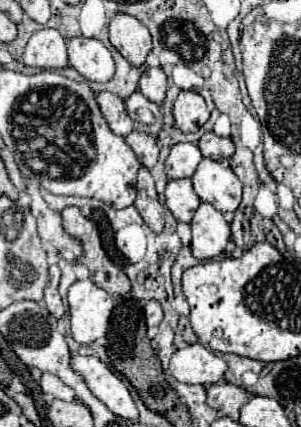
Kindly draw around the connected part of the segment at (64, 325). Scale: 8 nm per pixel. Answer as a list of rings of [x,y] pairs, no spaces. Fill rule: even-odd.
[[[87,278],[87,280],[79,280],[79,282],[75,282],[75,284],[69,288],[69,296],[67,296],[67,300],[69,300],[69,311],[58,320],[57,328],[66,338],[67,332],[69,332],[69,334],[73,334],[73,338],[75,338],[79,344],[88,345],[81,346],[81,348],[79,348],[79,353],[70,350],[71,356],[73,356],[73,354],[79,354],[79,356],[85,356],[81,354],[91,354],[91,356],[93,356],[96,352],[96,355],[101,362],[103,361],[103,364],[110,365],[106,344],[109,319],[111,316],[111,310],[113,310],[113,296],[111,296],[109,292],[105,292],[103,288],[95,286],[95,284]]]

